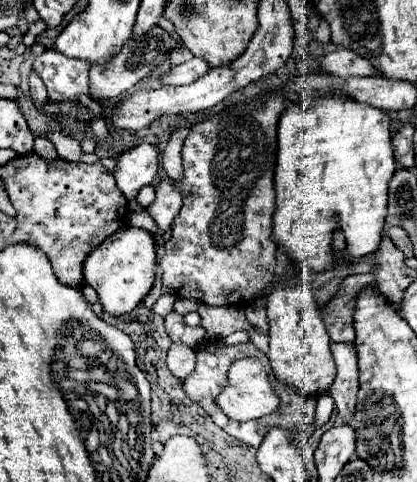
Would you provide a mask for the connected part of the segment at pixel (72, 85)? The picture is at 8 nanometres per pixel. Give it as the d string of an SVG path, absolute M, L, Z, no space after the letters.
M46 49L36 57L32 69L42 77L50 101L76 101L80 93L90 91L88 71L90 65L80 59L70 59L56 49Z

